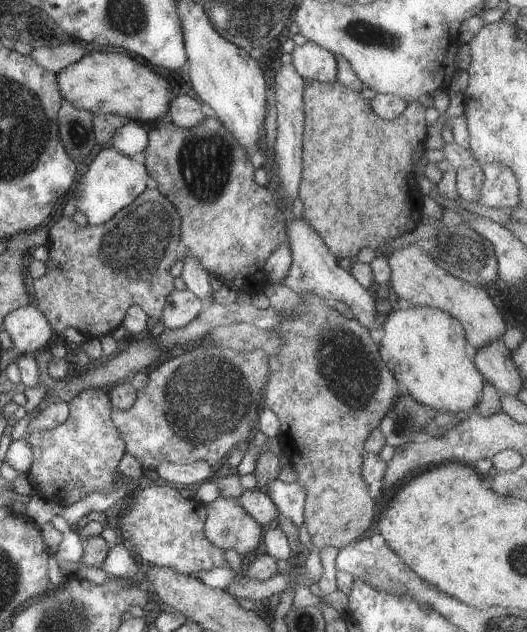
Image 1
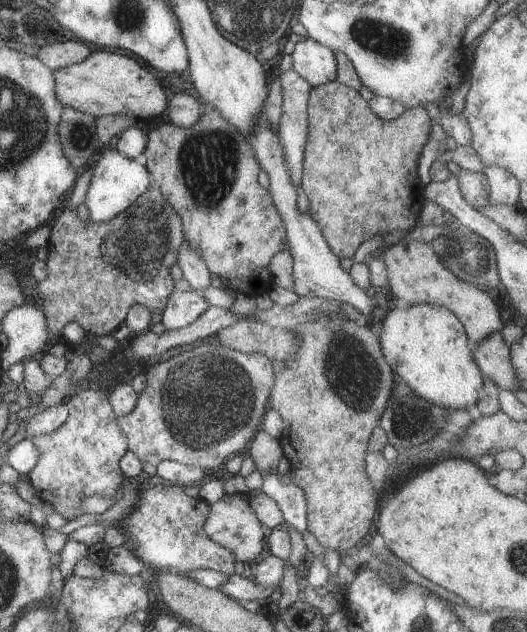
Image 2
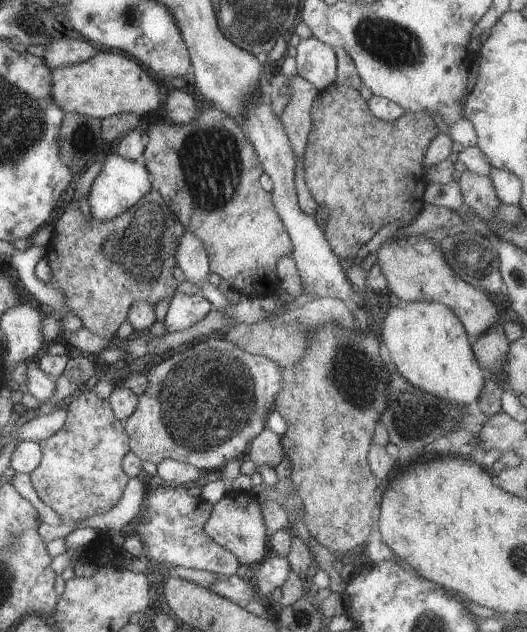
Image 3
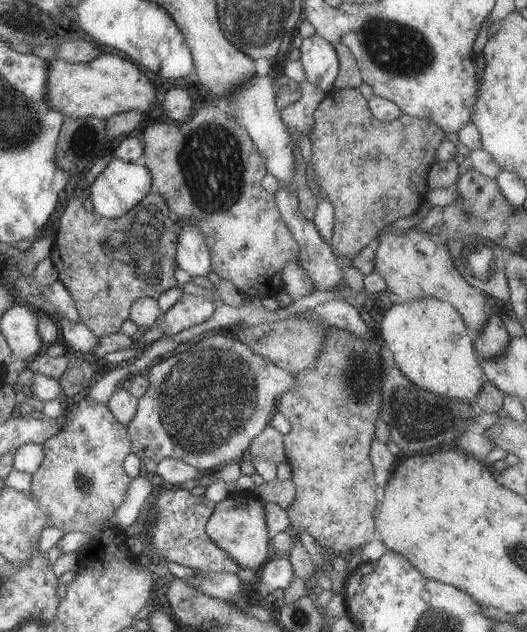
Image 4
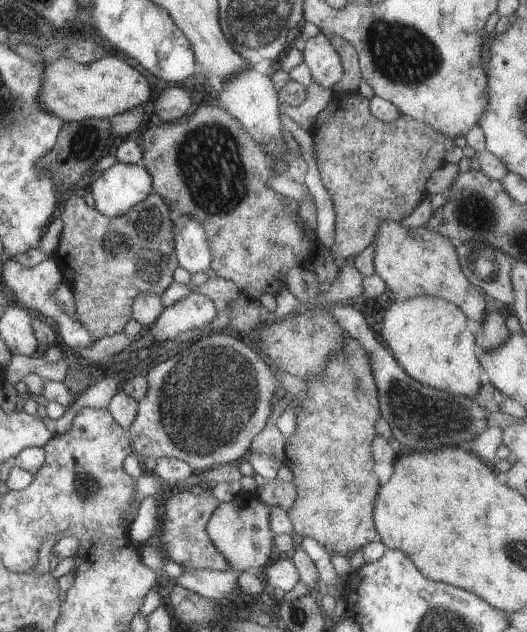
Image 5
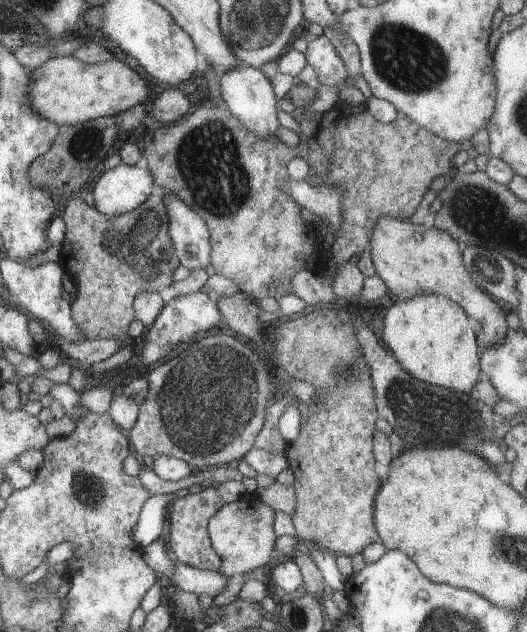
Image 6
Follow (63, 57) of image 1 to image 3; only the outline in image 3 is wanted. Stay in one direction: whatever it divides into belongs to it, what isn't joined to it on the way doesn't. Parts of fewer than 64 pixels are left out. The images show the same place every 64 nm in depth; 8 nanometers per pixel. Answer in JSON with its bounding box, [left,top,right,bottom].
[44,38,96,70]

